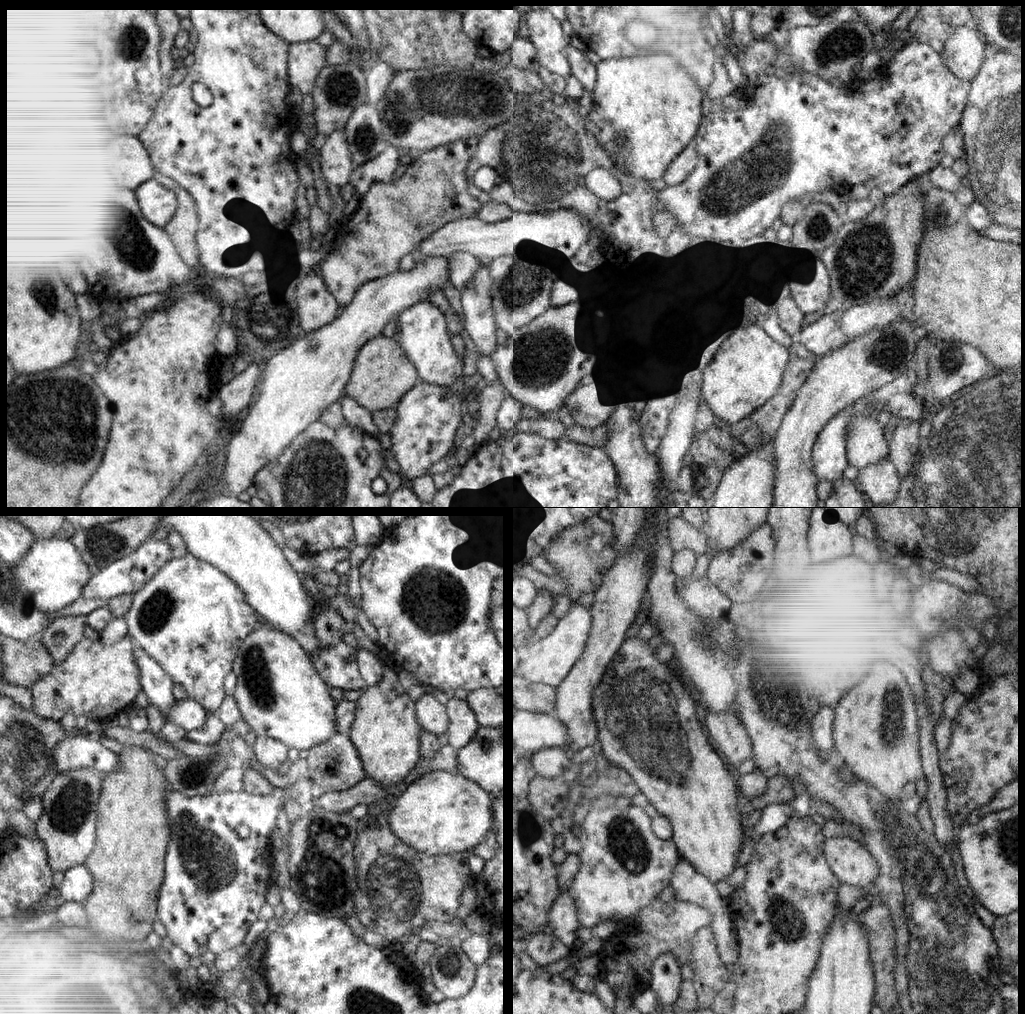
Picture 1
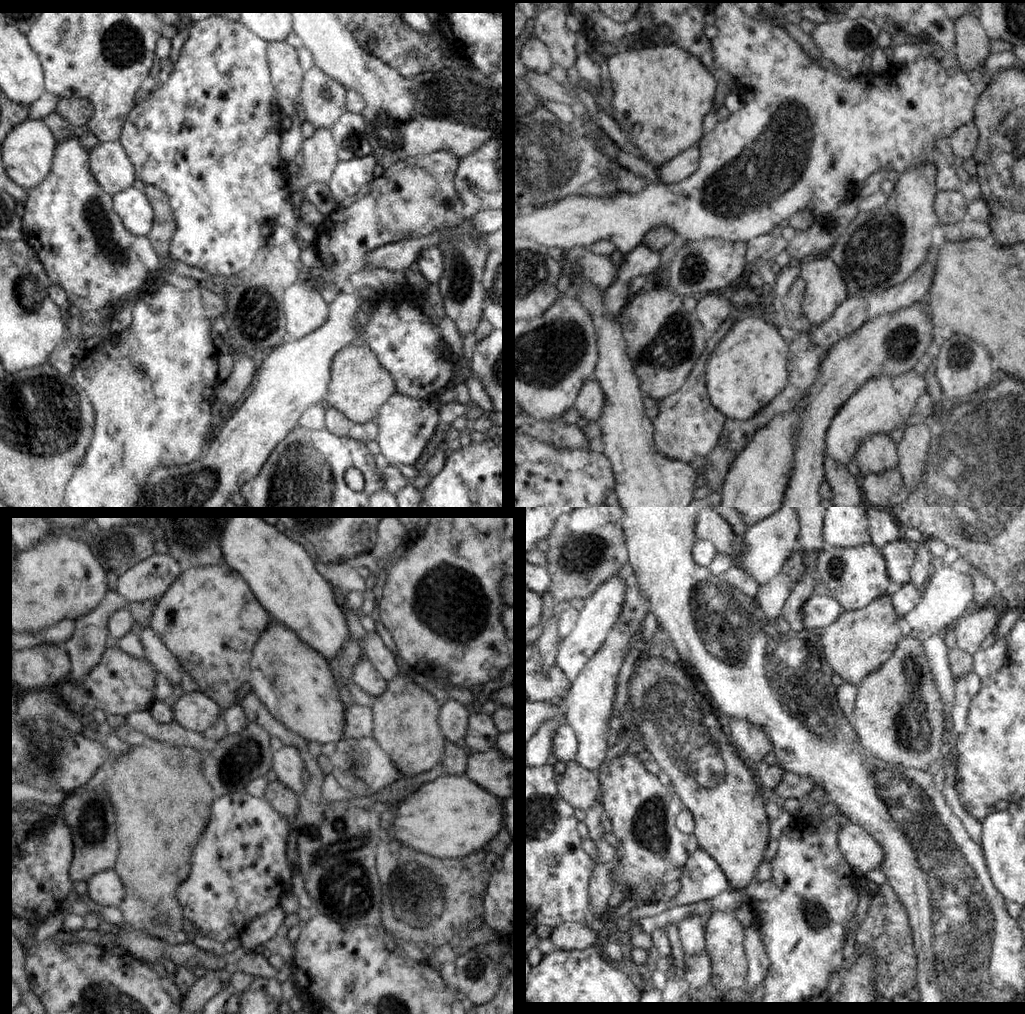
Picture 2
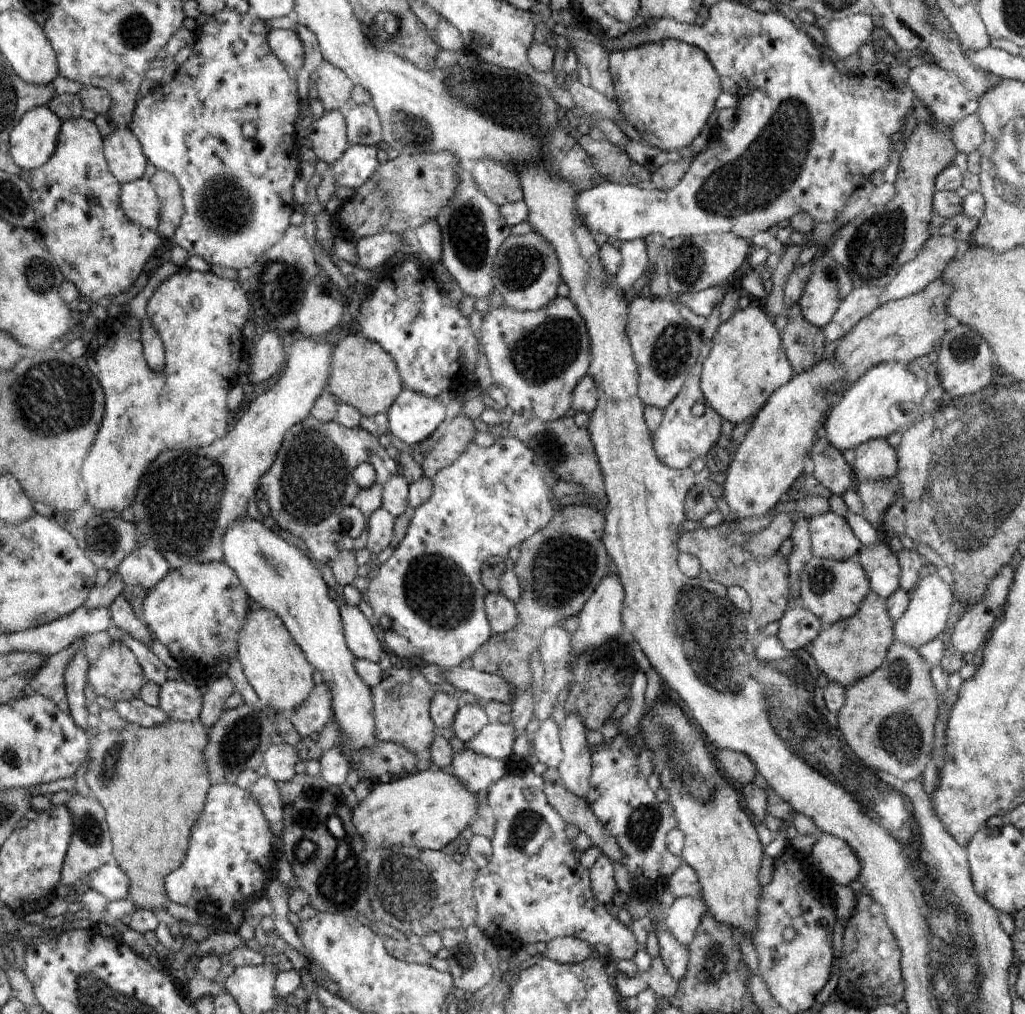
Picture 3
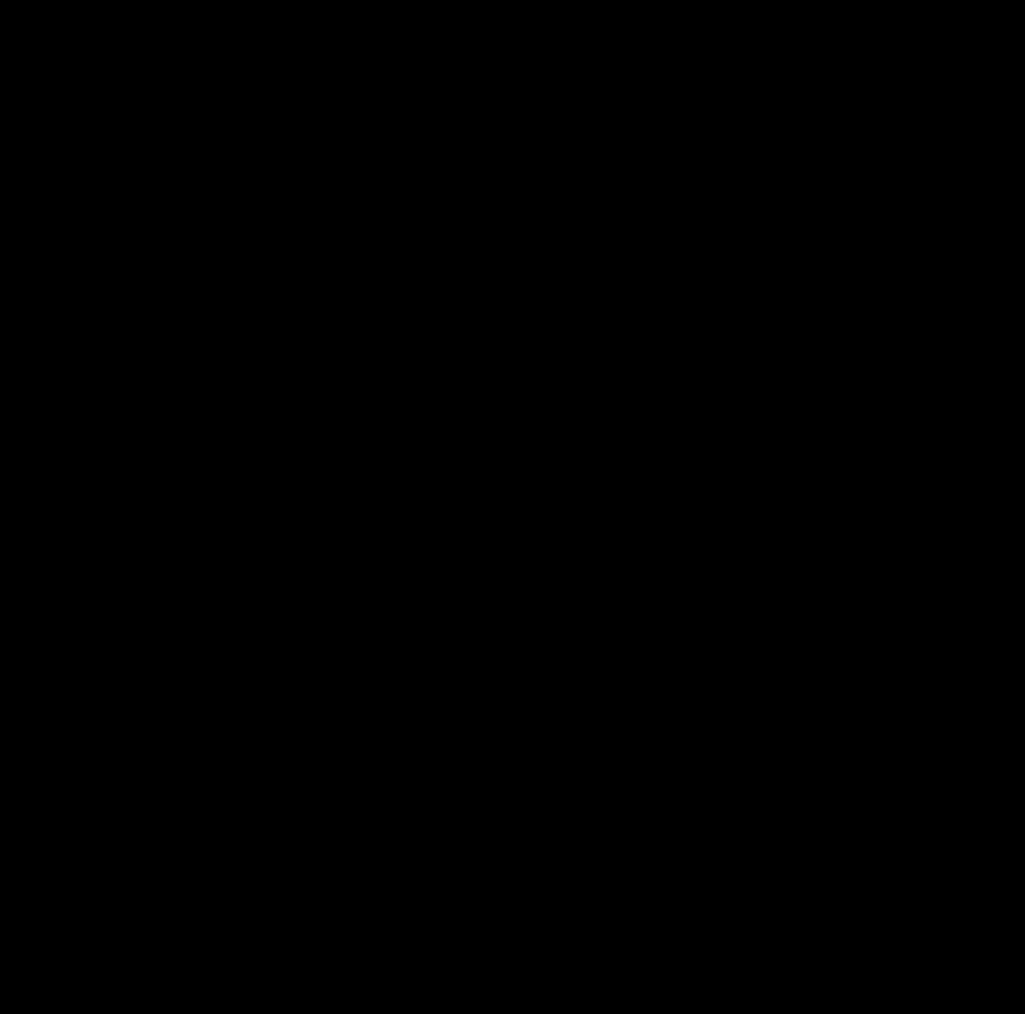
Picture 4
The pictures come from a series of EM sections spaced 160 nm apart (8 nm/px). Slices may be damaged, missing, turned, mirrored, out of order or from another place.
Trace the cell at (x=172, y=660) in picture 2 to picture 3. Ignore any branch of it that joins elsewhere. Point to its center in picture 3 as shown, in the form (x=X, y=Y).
(x=122, y=614)

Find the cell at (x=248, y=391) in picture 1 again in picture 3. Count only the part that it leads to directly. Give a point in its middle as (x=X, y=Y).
(x=269, y=359)

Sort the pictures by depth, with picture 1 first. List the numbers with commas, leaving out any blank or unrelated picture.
1, 2, 3

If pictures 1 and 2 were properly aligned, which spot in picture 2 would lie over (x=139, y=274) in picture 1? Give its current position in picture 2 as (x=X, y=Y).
(x=122, y=277)

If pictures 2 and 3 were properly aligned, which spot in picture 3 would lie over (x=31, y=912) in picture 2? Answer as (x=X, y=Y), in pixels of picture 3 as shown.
(x=20, y=902)

